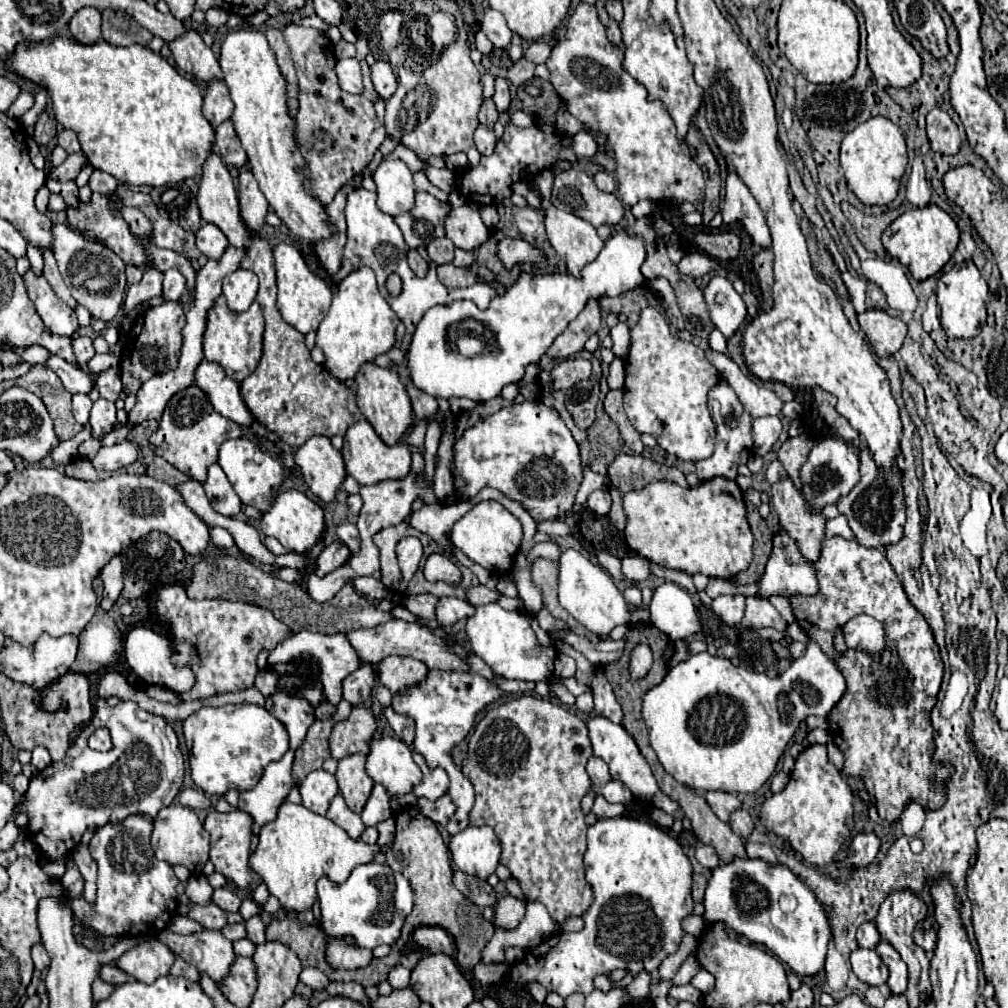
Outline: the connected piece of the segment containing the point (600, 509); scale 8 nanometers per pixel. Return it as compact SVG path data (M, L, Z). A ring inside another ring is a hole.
M596 489L588 497L588 507L598 515L606 515L610 511L610 503L612 503L612 499L606 489Z

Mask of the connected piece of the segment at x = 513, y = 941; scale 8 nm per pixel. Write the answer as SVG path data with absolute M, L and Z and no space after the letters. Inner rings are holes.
M526 903L526 917L518 923L514 929L496 927L496 933L492 941L486 945L486 951L482 951L484 963L500 963L504 961L504 951L508 947L522 947L522 949L534 949L538 943L544 943L558 931L558 923L550 917L546 907L540 903Z

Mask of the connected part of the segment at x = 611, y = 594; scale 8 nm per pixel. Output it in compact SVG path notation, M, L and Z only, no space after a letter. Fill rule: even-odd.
M566 549L560 557L560 575L558 575L558 599L560 605L588 631L598 637L608 637L614 627L630 621L630 613L626 609L626 601L612 577L598 565L590 563L576 549Z

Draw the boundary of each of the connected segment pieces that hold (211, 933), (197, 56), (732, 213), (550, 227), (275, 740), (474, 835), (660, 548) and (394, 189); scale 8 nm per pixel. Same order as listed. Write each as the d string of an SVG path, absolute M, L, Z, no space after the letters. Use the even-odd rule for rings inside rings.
M164 929L158 939L198 971L206 971L216 983L226 977L228 967L236 959L232 941L216 929L202 929L192 935L178 935Z
M186 29L180 37L168 41L172 57L176 65L186 71L190 77L210 81L220 79L222 71L218 67L218 59L214 57L212 49L202 43L202 37L194 29Z
M732 167L728 169L726 197L720 212L724 224L742 221L748 235L754 239L758 247L770 247L770 229L766 225L764 211L760 209L758 201L754 199L750 189L744 185L744 181L734 173Z
M554 205L546 209L546 233L572 275L578 275L586 263L594 261L604 247L604 241L596 235L592 223L556 209Z
M260 705L202 707L184 721L184 737L190 751L190 775L204 793L222 797L228 789L246 791L258 783L264 767L280 761L288 751L288 735L278 719Z
M466 827L450 841L452 861L458 869L478 879L488 879L500 859L500 843L492 827Z
M710 479L710 483L700 483L698 487L682 489L670 481L654 481L642 491L632 491L624 497L626 513L626 541L642 557L658 563L666 569L678 569L688 575L704 573L708 577L732 579L744 571L752 561L752 531L746 521L746 505L742 491L736 483L726 483L726 479Z
M384 159L374 171L378 187L378 207L388 215L400 215L414 205L412 171L400 159Z

